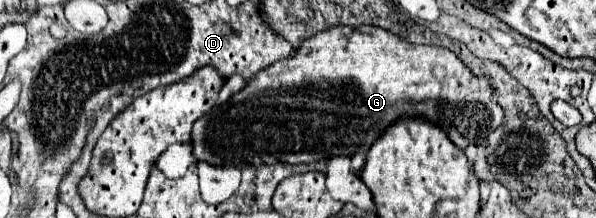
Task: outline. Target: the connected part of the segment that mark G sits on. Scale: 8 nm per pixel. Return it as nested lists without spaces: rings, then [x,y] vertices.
[[[333,26],[307,38],[293,56],[257,72],[231,100],[201,116],[193,124],[191,148],[197,162],[207,162],[217,168],[261,164],[265,154],[267,158],[273,156],[275,162],[307,164],[339,154],[353,156],[355,152],[367,152],[385,126],[413,112],[441,126],[463,150],[483,142],[505,122],[505,110],[493,100],[491,82],[483,76],[475,76],[463,60],[447,48],[417,46],[379,26]]]

